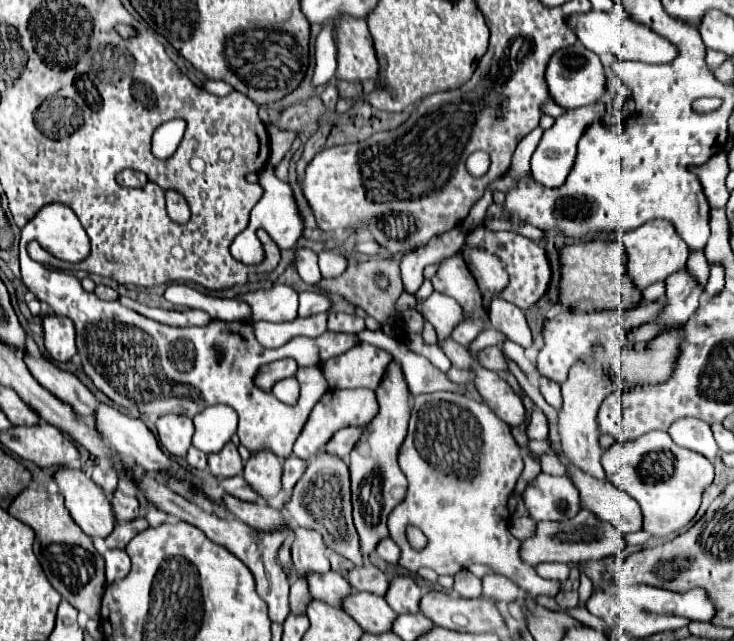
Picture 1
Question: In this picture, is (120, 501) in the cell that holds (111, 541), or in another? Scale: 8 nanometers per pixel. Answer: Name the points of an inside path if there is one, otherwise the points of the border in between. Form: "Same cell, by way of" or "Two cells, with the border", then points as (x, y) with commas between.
Two cells, with the border (115, 520), (118, 520), (119, 522), (133, 521), (142, 514)

